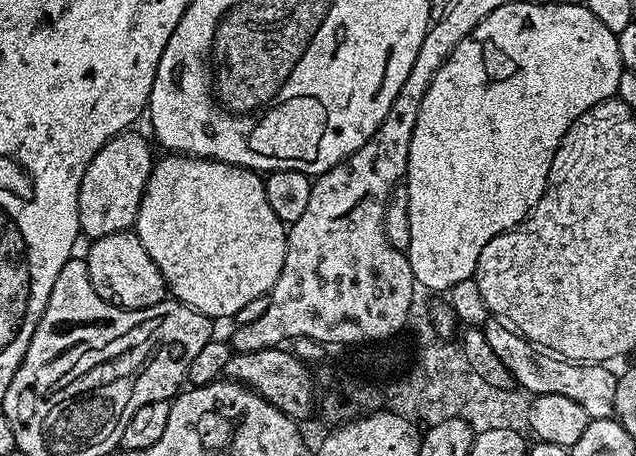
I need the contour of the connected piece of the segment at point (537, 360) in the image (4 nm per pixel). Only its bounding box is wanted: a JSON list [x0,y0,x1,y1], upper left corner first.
[484,318,618,420]

